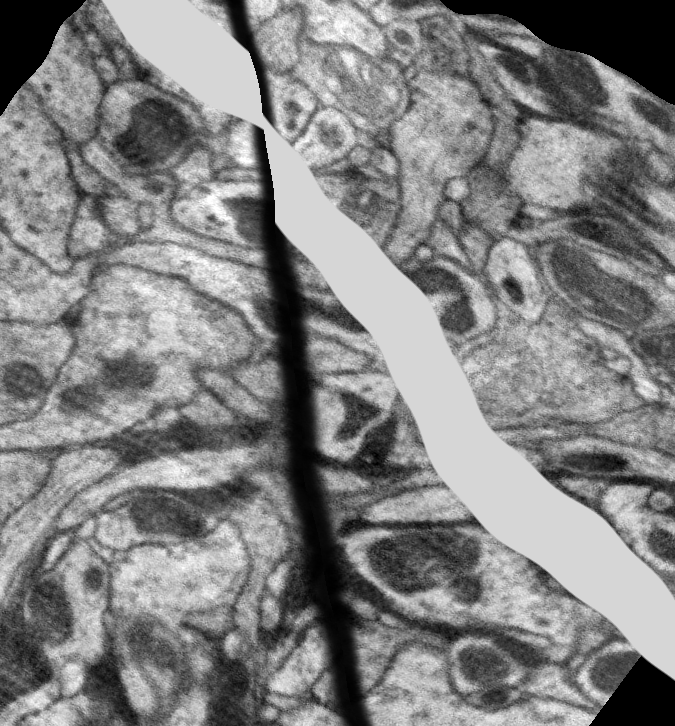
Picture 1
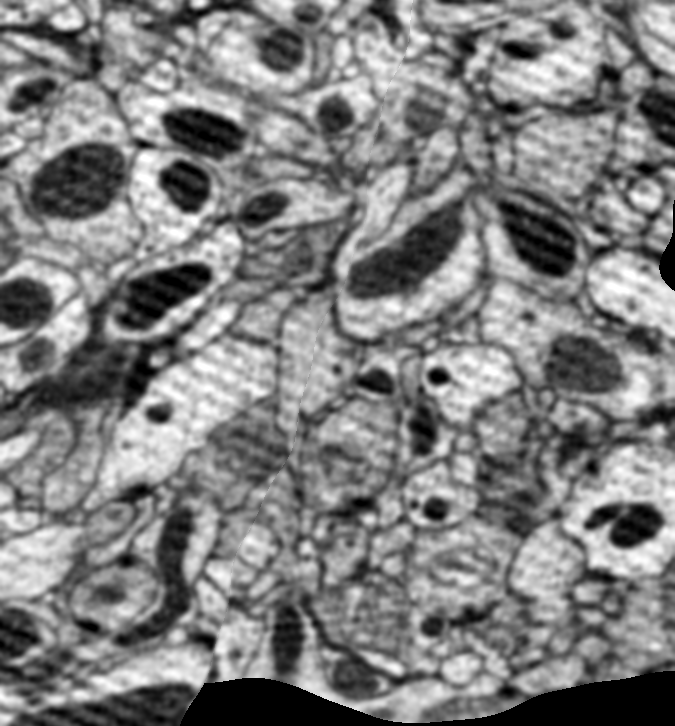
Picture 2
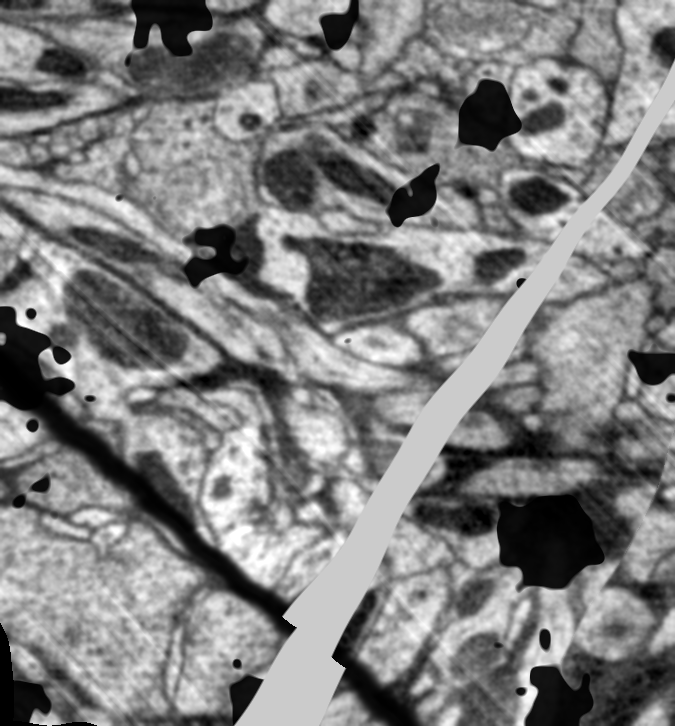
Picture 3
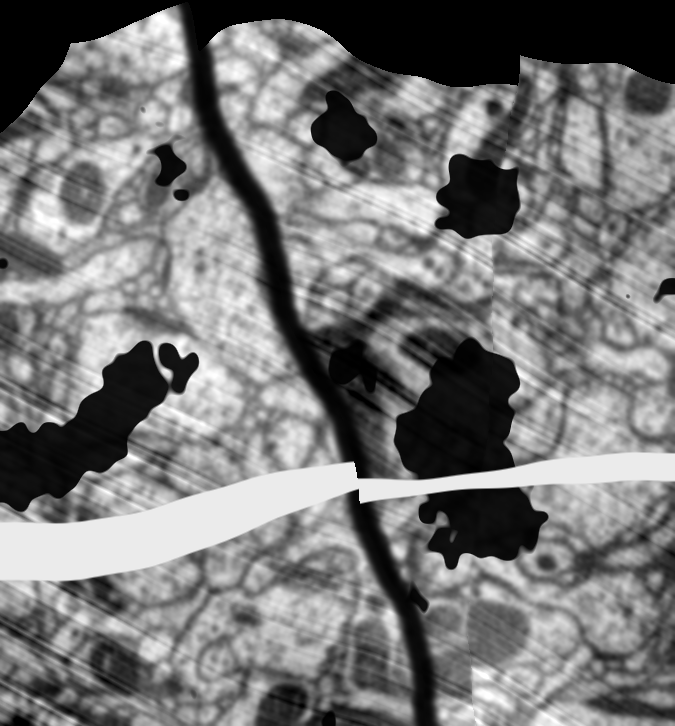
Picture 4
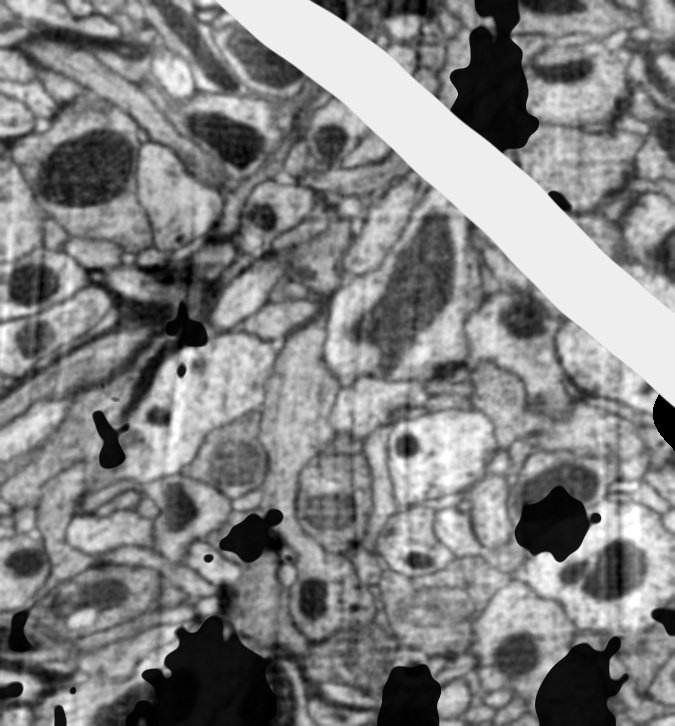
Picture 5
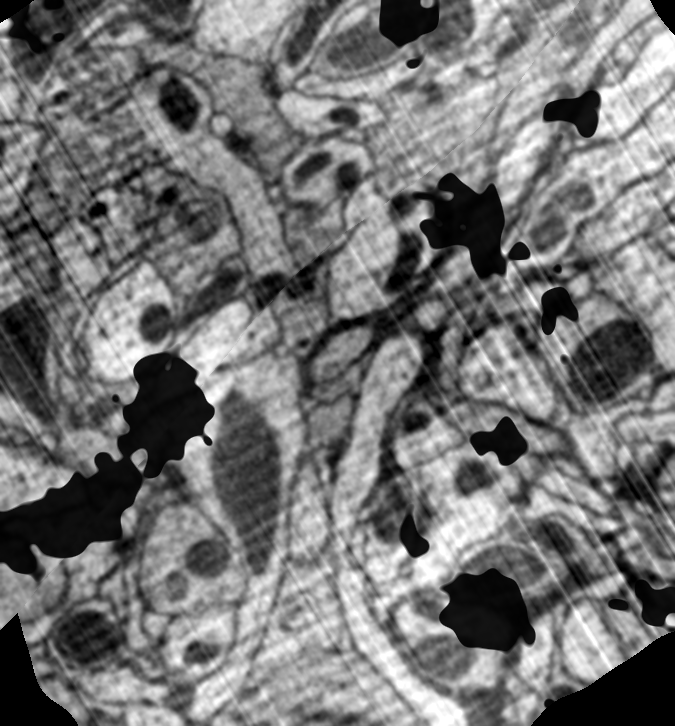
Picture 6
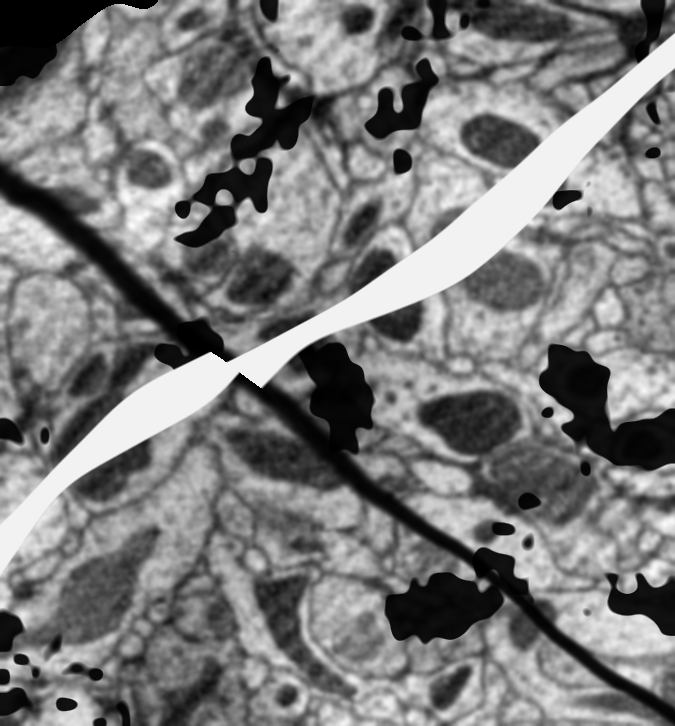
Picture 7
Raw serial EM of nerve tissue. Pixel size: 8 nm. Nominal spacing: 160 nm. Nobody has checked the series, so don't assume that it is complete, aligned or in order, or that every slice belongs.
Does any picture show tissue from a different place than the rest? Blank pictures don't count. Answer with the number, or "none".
4

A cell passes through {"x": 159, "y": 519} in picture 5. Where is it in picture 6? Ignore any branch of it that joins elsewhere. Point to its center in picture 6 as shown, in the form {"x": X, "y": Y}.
{"x": 318, "y": 171}

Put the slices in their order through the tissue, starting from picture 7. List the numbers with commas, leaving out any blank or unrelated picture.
7, 2, 5, 6, 1, 3

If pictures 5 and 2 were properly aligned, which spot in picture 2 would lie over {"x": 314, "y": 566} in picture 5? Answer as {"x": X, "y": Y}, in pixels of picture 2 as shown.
{"x": 328, "y": 532}

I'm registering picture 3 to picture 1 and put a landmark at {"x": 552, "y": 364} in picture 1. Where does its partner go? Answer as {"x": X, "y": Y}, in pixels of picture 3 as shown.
{"x": 168, "y": 166}

